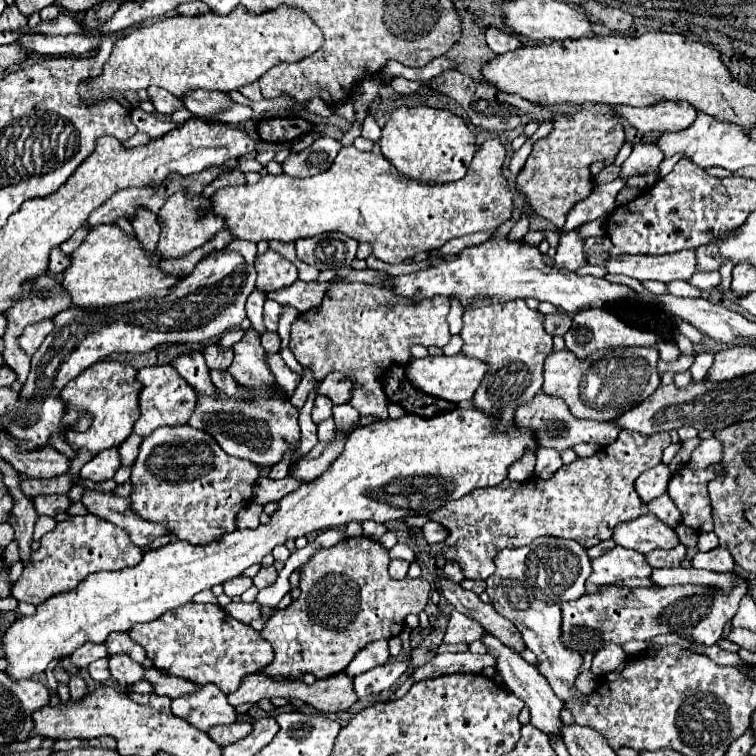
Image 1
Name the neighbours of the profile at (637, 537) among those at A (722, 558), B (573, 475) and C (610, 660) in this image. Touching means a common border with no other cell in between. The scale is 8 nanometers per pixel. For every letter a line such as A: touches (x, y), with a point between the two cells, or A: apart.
A: apart
B: touches (625, 521)
C: apart

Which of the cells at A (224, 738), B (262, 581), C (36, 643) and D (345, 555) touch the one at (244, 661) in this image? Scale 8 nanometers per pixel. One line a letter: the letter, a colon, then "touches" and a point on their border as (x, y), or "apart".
A: apart
B: apart
C: touches (160, 615)
D: touches (271, 649)

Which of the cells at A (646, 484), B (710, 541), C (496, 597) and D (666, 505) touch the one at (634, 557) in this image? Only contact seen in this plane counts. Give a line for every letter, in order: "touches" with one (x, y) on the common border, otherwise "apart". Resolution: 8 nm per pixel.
A: apart
B: apart
C: touches (590, 572)
D: apart

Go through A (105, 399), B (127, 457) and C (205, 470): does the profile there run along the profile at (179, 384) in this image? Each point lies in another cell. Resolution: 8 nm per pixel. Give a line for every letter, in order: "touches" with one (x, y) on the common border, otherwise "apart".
A: touches (137, 400)
B: touches (137, 435)
C: touches (164, 425)

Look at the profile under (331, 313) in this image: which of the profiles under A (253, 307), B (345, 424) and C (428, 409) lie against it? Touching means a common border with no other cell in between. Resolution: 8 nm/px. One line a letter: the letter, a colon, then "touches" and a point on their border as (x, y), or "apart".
A: apart
B: touches (355, 408)
C: touches (384, 384)

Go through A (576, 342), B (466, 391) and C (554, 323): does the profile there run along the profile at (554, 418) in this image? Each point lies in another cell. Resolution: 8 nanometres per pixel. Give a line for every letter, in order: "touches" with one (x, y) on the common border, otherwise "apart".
A: apart
B: apart
C: apart

